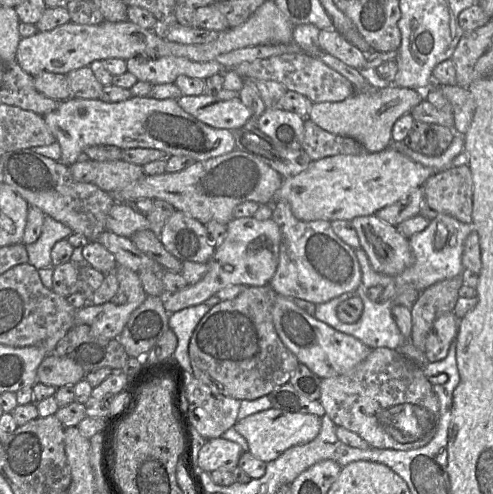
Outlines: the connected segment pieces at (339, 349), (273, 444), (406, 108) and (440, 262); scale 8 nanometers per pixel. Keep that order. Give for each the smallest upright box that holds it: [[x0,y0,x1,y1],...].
[[272,296,371,379],[233,407,321,463],[307,86,423,153],[354,214,473,297]]

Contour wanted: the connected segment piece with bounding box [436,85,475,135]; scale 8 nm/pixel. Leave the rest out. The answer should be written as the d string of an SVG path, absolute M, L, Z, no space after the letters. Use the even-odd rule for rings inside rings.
M436 85L452 106L454 129L464 135L469 129L475 111L472 94L458 85Z

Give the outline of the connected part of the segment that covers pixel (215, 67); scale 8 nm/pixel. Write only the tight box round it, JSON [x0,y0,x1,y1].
[126,55,228,85]

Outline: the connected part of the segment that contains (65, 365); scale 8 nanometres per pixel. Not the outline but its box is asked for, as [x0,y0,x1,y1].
[37,354,85,388]

